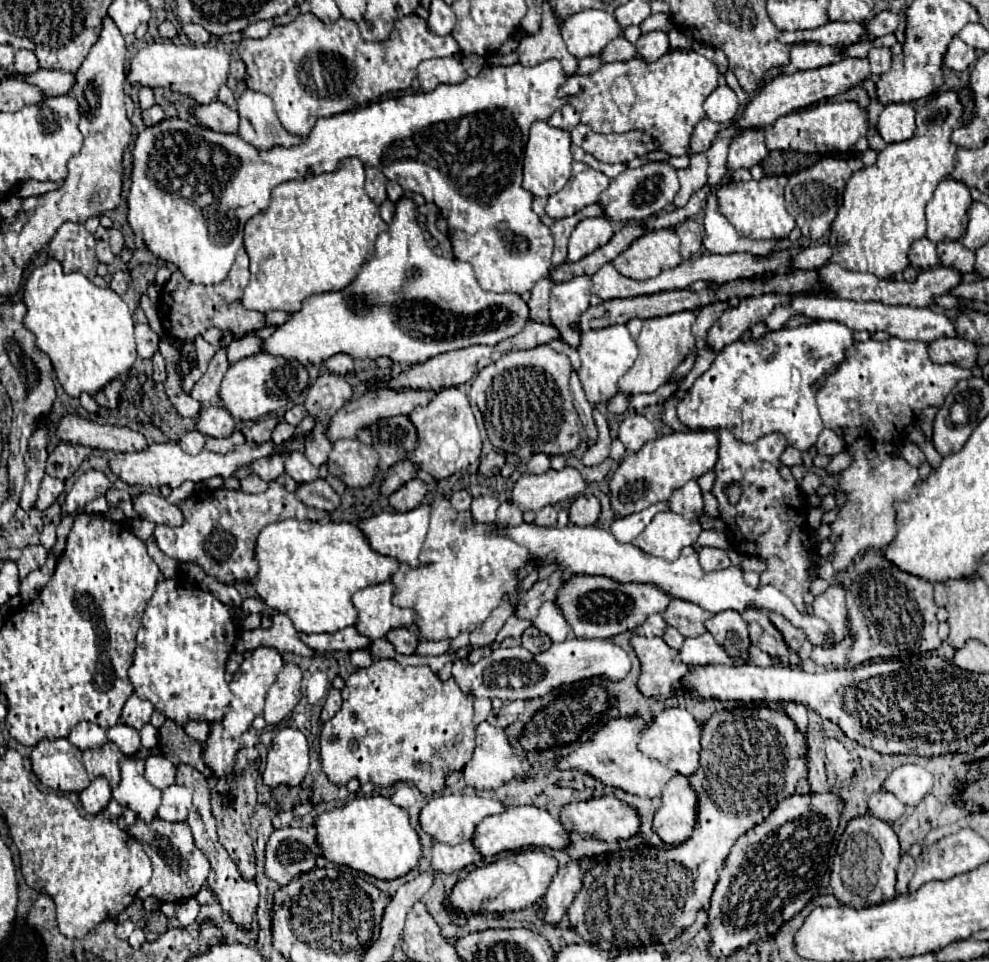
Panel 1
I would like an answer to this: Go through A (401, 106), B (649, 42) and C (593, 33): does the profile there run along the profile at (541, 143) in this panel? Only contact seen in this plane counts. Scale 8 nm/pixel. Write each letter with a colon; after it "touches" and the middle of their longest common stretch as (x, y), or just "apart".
A: touches (523, 157)
B: apart
C: apart

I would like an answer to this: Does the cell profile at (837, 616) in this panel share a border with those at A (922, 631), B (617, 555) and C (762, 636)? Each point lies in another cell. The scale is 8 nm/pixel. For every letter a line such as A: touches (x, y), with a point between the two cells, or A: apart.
A: touches (846, 598)
B: touches (828, 624)
C: apart

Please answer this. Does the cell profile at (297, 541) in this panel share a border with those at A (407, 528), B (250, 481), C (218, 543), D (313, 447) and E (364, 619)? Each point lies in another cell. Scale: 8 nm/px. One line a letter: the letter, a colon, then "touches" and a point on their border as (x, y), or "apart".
A: touches (371, 547)
B: apart
C: touches (273, 522)
D: apart
E: touches (358, 591)

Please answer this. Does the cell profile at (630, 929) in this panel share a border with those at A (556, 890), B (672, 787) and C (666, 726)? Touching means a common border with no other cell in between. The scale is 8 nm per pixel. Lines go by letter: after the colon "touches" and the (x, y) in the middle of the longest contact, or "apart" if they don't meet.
A: touches (576, 893)
B: touches (695, 818)
C: touches (698, 753)

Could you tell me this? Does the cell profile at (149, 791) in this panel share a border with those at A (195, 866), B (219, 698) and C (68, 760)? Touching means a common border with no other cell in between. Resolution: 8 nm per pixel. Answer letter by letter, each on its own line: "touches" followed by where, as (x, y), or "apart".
A: touches (145, 821)
B: apart
C: apart

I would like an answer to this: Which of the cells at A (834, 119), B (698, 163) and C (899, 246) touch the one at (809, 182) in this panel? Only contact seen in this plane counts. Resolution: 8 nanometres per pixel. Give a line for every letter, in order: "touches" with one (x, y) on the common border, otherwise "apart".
A: touches (826, 155)
B: apart
C: touches (842, 201)

